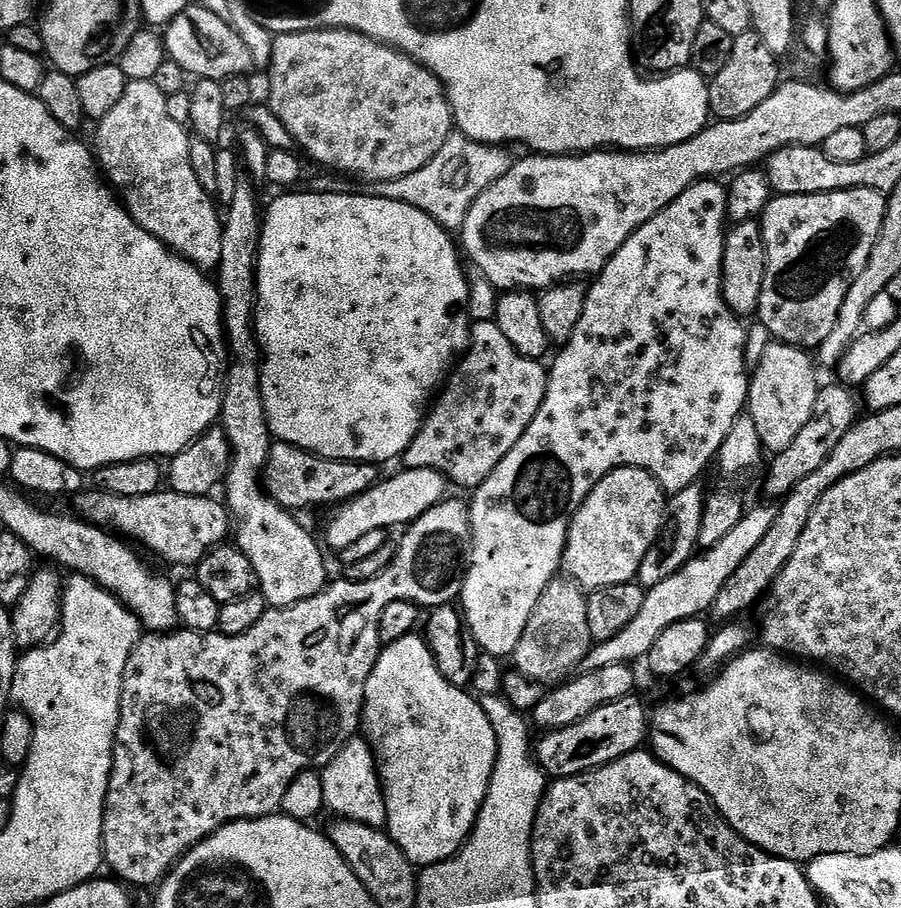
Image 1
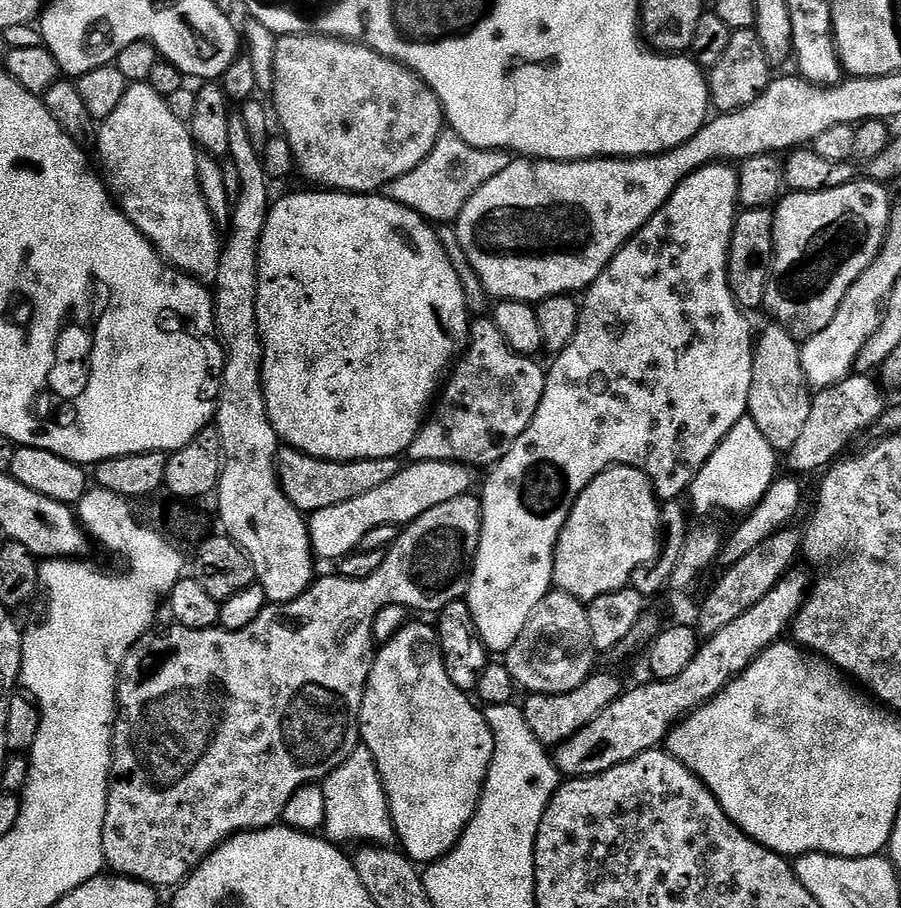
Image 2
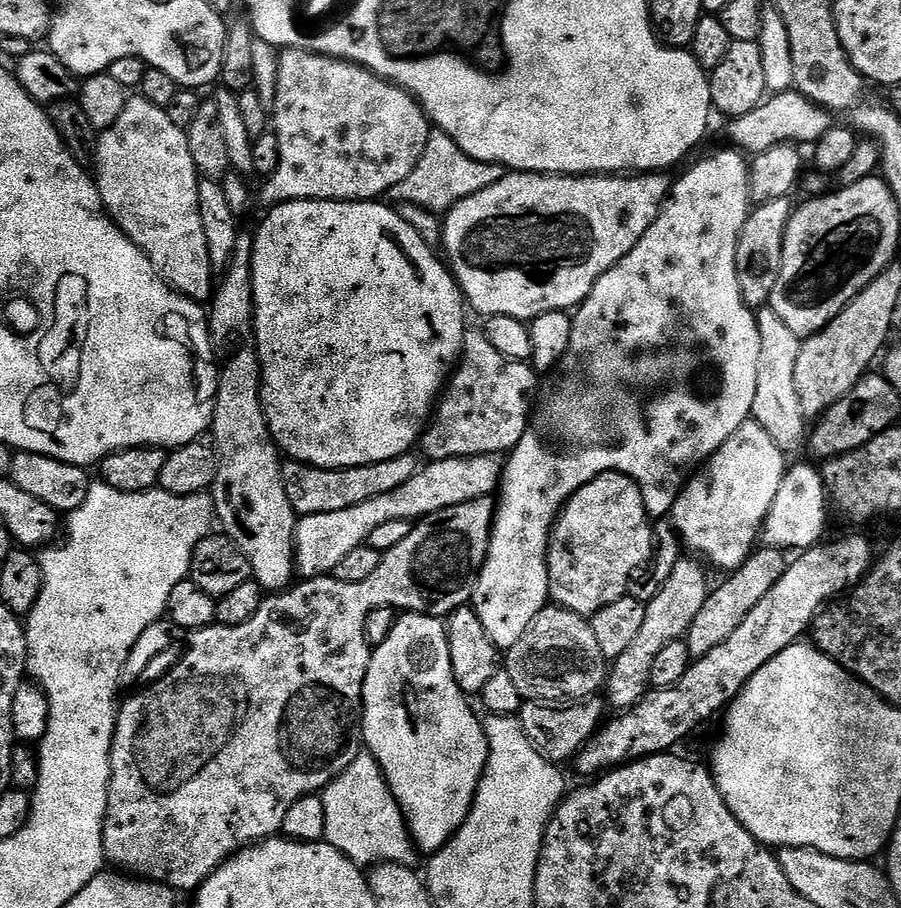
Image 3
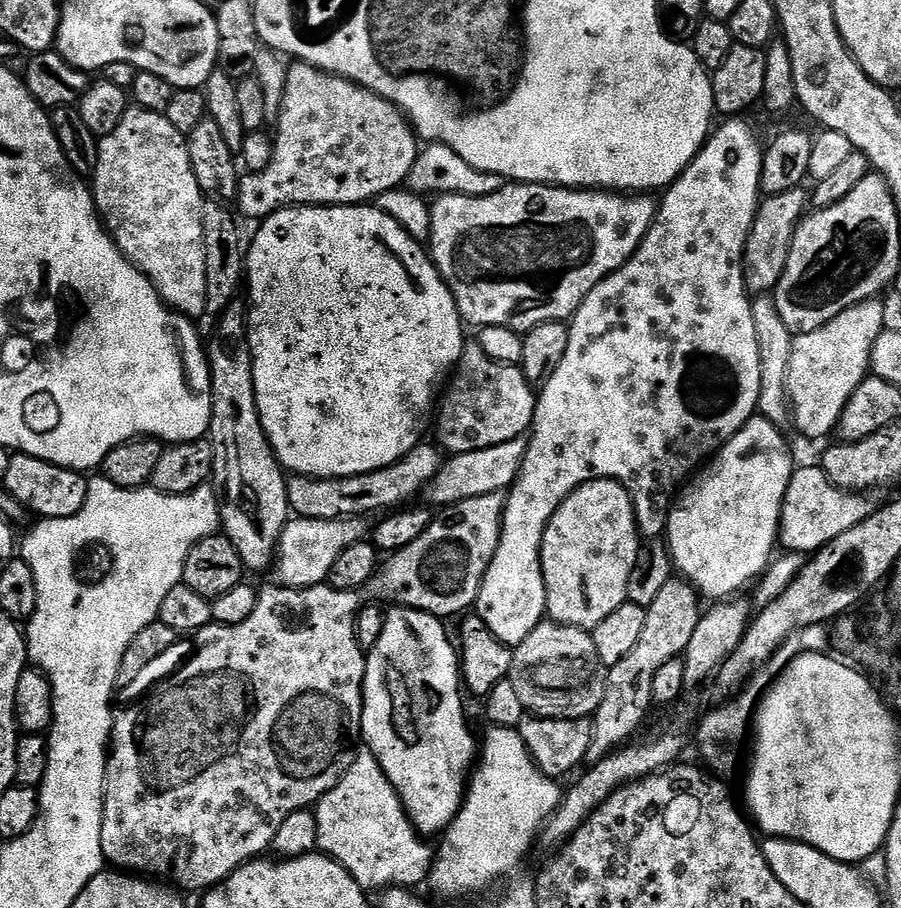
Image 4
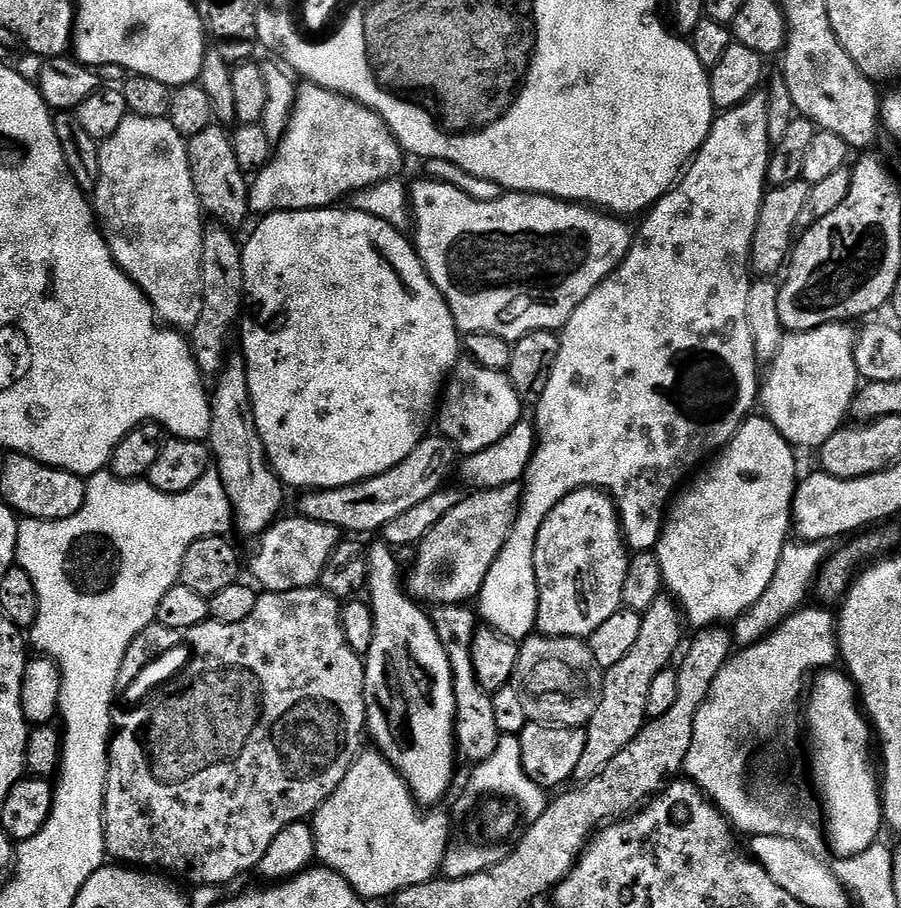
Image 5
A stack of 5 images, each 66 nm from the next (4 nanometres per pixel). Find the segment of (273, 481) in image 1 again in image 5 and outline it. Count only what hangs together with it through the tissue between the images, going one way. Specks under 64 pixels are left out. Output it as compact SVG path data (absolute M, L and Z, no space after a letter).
M428 434L418 446L414 446L414 450L410 450L410 454L406 454L402 462L398 462L398 466L374 478L341 488L318 488L305 491L301 495L304 497L300 500L298 512L307 520L329 524L339 528L344 534L379 533L386 526L386 522L391 522L404 511L418 506L418 502L426 502L426 498L430 498L445 487L449 483L448 475L451 472L453 475L457 464L456 447L445 436Z

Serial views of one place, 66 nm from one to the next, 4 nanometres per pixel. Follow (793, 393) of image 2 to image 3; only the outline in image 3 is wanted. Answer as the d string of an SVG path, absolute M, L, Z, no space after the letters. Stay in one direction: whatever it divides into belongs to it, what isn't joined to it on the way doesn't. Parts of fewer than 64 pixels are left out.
M765 306L756 312L756 325L760 335L760 349L758 350L758 384L754 386L751 419L756 420L758 426L762 426L766 434L770 434L770 438L774 438L774 446L778 446L786 454L792 454L792 451L799 444L801 447L806 440L806 428L804 432L806 417L802 410L802 402L798 398L798 386L794 382L794 366L798 364L802 340L794 334L794 330L790 330L790 326L786 326L786 322L782 322L782 318L778 318L778 314L774 314L771 306Z

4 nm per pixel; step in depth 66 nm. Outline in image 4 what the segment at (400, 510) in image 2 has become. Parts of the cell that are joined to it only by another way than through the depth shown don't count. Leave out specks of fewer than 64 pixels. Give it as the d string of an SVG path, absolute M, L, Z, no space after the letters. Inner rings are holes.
M523 439L502 442L502 446L490 446L486 450L474 450L470 454L449 455L431 483L422 492L433 505L451 506L466 498L478 498L482 494L504 492L511 488L520 473L526 444ZM360 518L342 520L305 520L289 519L282 530L280 540L276 544L274 569L281 585L285 588L309 588L327 581L330 566L338 559L338 554L346 550L346 546L354 546L354 542L365 539L365 521Z

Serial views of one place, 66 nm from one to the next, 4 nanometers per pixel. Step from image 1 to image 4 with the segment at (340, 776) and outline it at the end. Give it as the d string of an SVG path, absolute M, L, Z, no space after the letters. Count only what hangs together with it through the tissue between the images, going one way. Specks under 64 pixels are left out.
M357 751L350 770L346 770L340 781L314 805L314 813L317 820L317 849L331 860L339 862L356 879L360 888L383 890L399 886L415 889L416 884L423 880L425 883L429 879L434 859L433 845L422 842L422 837L404 811L390 778L386 778L382 766L378 766L378 758L374 758L372 752Z

